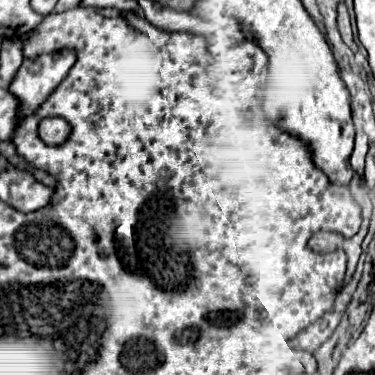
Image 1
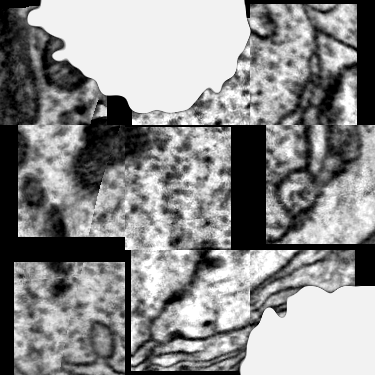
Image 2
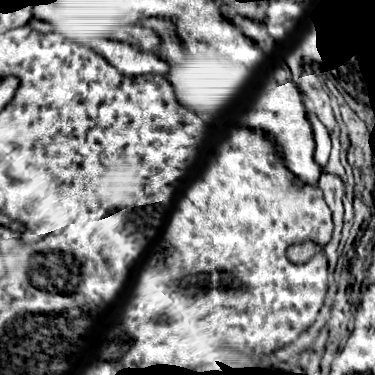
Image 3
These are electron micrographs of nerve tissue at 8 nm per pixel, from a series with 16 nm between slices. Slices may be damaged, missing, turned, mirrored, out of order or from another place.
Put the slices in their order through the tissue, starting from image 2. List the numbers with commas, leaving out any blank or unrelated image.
2, 1, 3

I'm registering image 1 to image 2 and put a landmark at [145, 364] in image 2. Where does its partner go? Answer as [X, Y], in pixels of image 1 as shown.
[373, 196]

